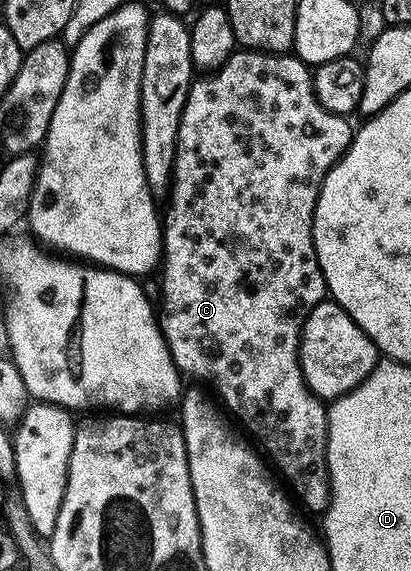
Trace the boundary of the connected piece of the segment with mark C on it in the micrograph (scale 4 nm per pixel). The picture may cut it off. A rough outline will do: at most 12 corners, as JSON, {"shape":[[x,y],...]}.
{"shape":[[290,52],[190,85],[156,319],[299,503],[314,209],[355,127]]}

